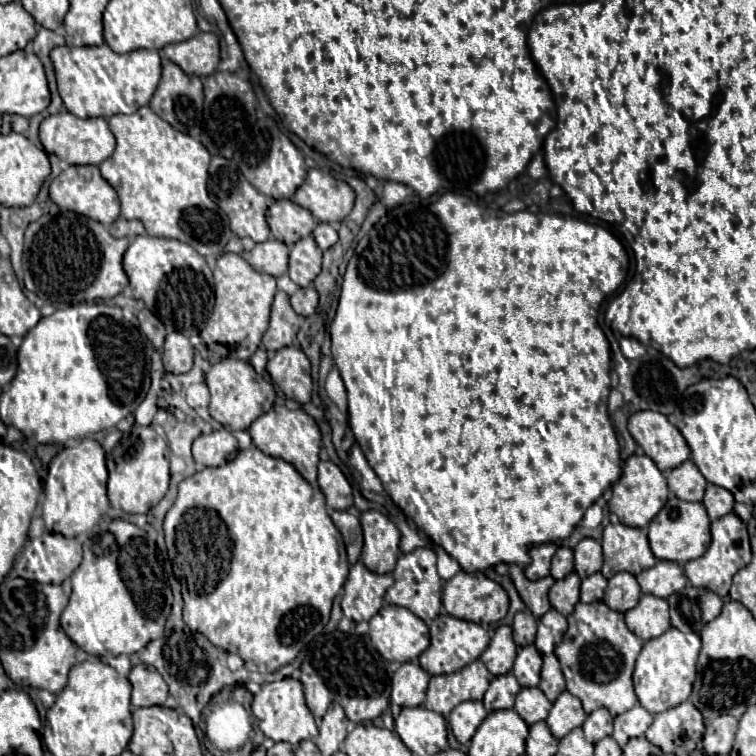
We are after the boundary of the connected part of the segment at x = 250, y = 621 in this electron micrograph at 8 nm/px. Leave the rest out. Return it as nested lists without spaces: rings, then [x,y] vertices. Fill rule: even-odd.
[[[250,446],[248,450],[240,450],[238,456],[232,458],[230,462],[226,462],[226,464],[222,464],[218,468],[206,468],[202,472],[196,472],[194,476],[182,480],[180,486],[178,486],[178,498],[176,498],[174,506],[168,510],[166,520],[178,520],[178,524],[176,524],[176,548],[184,558],[186,586],[188,586],[188,592],[190,592],[190,596],[184,598],[184,622],[190,626],[190,630],[198,630],[210,642],[214,642],[216,648],[222,648],[226,652],[234,653],[228,656],[230,668],[234,668],[234,670],[240,668],[242,660],[244,660],[246,668],[250,672],[252,670],[276,672],[278,668],[290,664],[298,656],[298,652],[314,636],[318,636],[324,630],[324,626],[330,620],[332,600],[346,582],[348,564],[338,564],[340,562],[340,532],[338,532],[338,528],[334,526],[332,518],[326,512],[324,494],[320,492],[320,488],[310,486],[296,472],[296,468],[292,464],[288,464],[288,462],[284,462],[280,458],[266,456],[256,446]]]

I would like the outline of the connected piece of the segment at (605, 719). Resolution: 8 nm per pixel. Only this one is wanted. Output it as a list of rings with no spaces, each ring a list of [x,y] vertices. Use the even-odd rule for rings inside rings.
[[[606,708],[594,710],[594,712],[586,718],[586,722],[584,722],[584,726],[582,726],[586,740],[592,742],[592,744],[596,744],[598,740],[610,736],[610,734],[612,734],[612,722],[614,722],[614,718],[612,718],[612,714],[610,714]]]

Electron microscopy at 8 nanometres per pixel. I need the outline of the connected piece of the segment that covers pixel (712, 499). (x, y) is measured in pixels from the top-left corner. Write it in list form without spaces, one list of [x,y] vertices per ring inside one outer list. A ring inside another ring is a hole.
[[[708,484],[702,504],[706,506],[710,520],[716,520],[716,518],[722,518],[722,516],[726,516],[728,512],[732,512],[734,496],[732,496],[726,488],[720,488],[720,486],[714,486],[714,484]]]

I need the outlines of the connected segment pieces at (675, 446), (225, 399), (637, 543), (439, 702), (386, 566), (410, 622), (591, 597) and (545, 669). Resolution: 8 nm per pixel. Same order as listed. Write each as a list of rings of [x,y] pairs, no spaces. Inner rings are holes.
[[[634,412],[628,420],[628,430],[638,446],[642,446],[646,456],[650,456],[662,472],[672,470],[690,458],[690,448],[684,436],[660,412]]]
[[[224,358],[216,364],[212,364],[210,372],[206,374],[206,384],[208,384],[210,394],[212,394],[210,416],[216,422],[232,428],[234,432],[248,430],[250,424],[258,416],[262,416],[266,410],[270,410],[274,406],[274,400],[276,400],[274,386],[270,382],[266,382],[260,374],[256,374],[248,362],[242,362],[242,360]]]
[[[608,524],[604,528],[601,545],[604,548],[601,573],[606,578],[612,578],[618,572],[630,572],[636,576],[656,564],[656,558],[648,546],[648,538],[640,528]]]
[[[474,660],[452,674],[432,676],[424,706],[442,716],[448,716],[452,708],[466,700],[482,700],[482,694],[486,692],[486,686],[492,682],[492,678],[494,676],[480,660]]]
[[[368,510],[360,516],[364,544],[362,562],[370,572],[390,574],[398,560],[400,530],[376,510]]]
[[[390,604],[370,620],[370,638],[388,662],[414,662],[430,646],[428,626],[410,610]]]
[[[596,572],[588,578],[582,580],[582,590],[580,590],[580,600],[584,604],[590,604],[590,602],[600,602],[602,596],[604,596],[604,590],[606,590],[606,578]]]
[[[554,654],[544,658],[544,666],[542,666],[542,672],[540,672],[538,688],[546,694],[546,698],[550,702],[554,702],[558,698],[558,694],[562,694],[566,690],[564,674],[562,674],[560,662],[558,662],[558,658]]]

